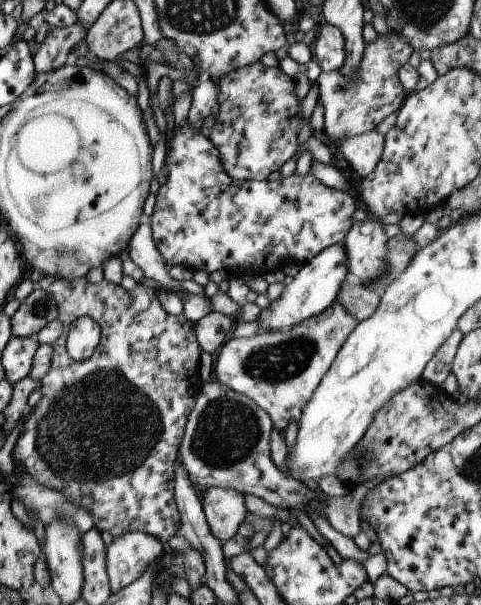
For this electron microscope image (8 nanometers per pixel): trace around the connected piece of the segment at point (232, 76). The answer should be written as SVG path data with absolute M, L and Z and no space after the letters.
M260 61L255 62L248 66L242 66L241 68L237 68L233 70L231 73L228 73L226 76L223 76L217 84L217 103L219 104L218 114L215 116L214 125L210 127L208 132L206 133L207 139L214 145L216 149L216 156L219 158L220 164L224 169L224 172L231 178L236 181L238 180L264 180L266 181L268 175L273 171L279 171L280 167L288 161L288 159L292 159L294 155L296 155L296 151L298 151L298 141L297 133L299 131L298 126L302 119L302 117L298 117L298 99L296 99L296 95L294 93L294 78L288 77L285 75L281 69L277 67L265 67Z

